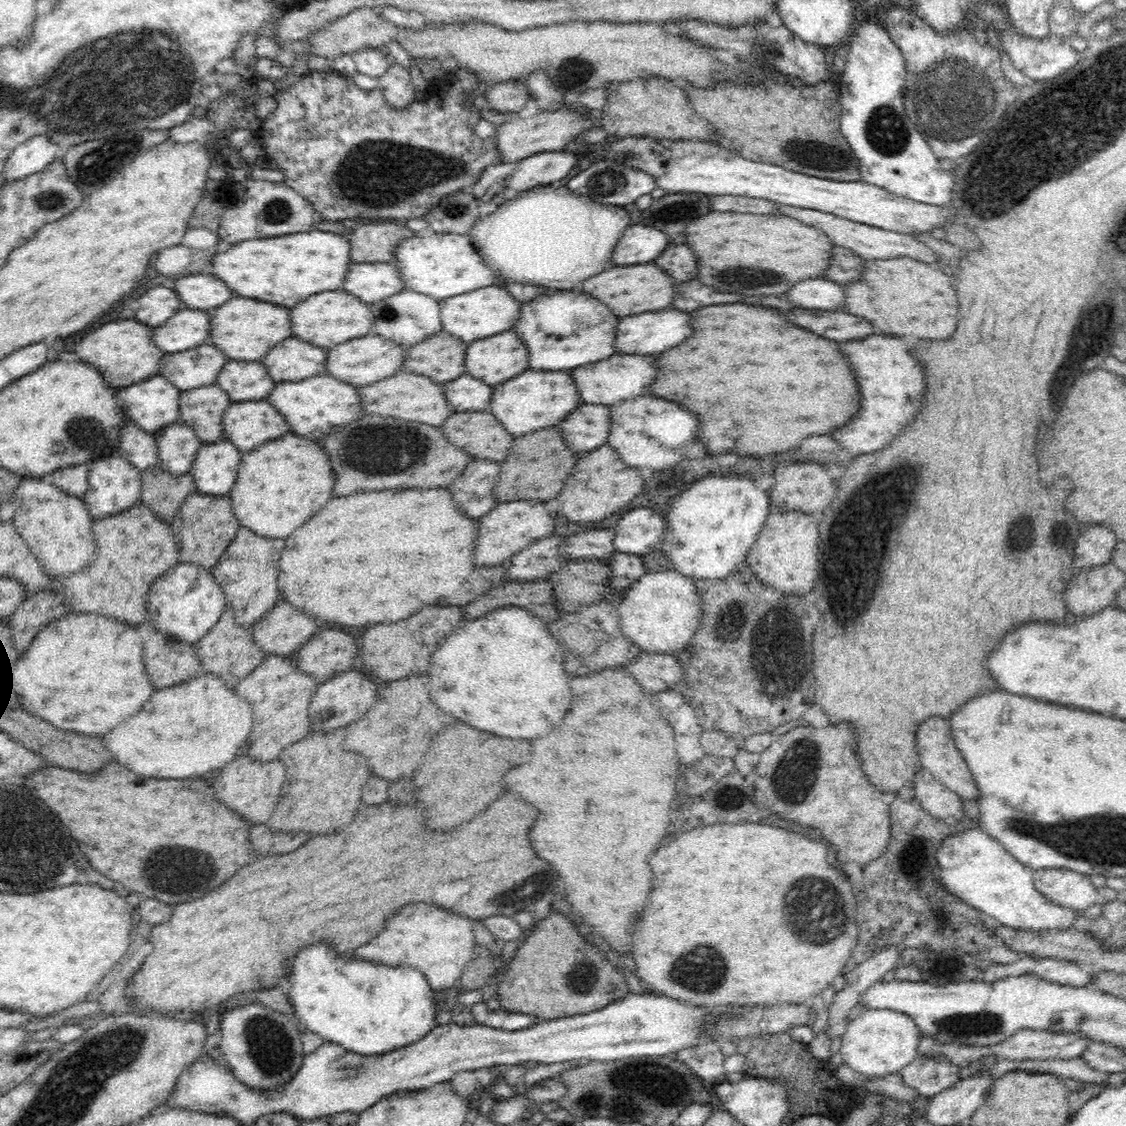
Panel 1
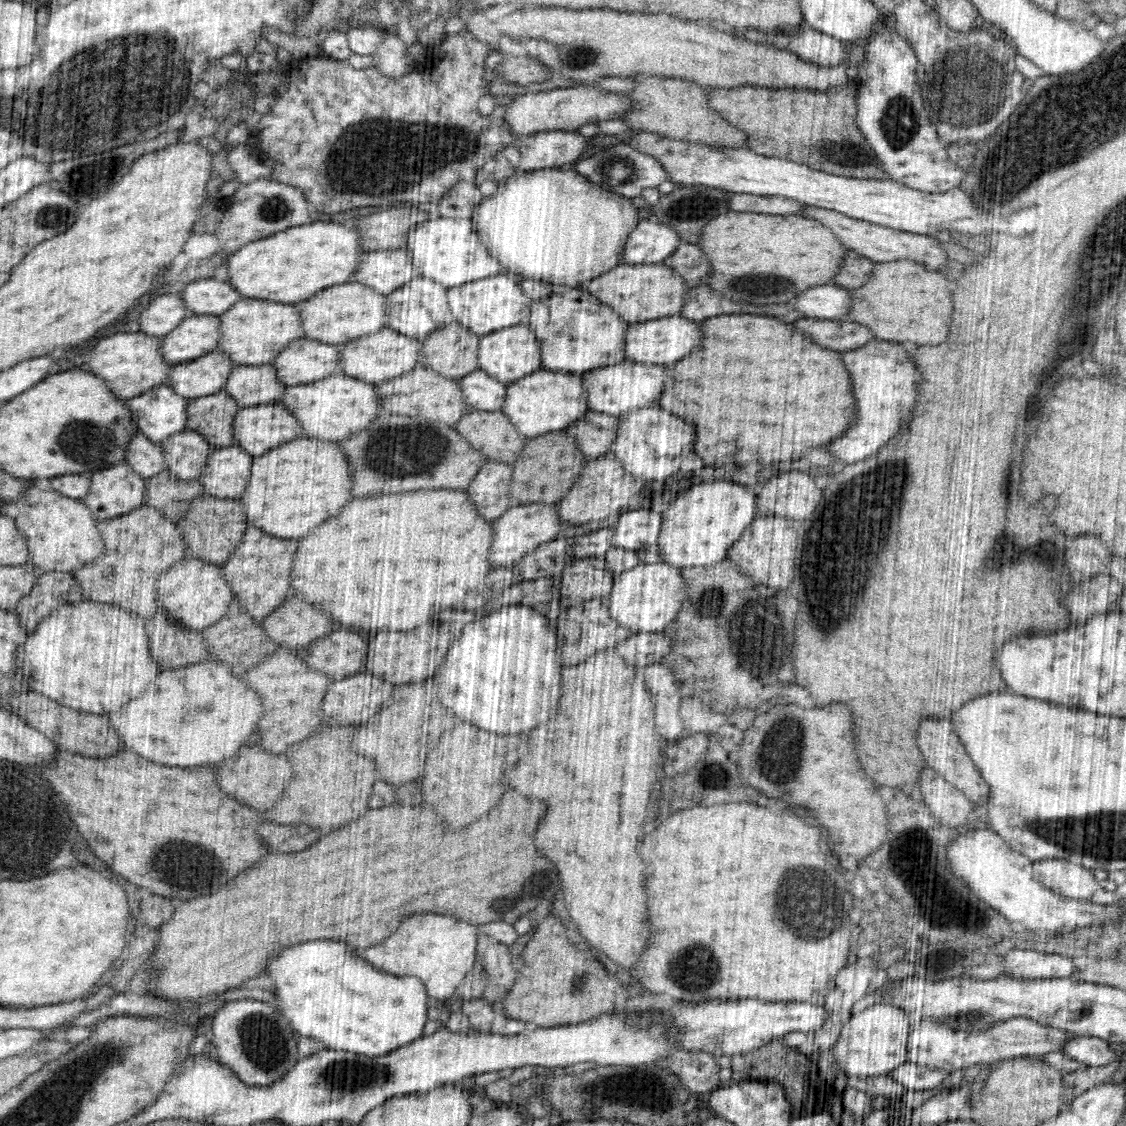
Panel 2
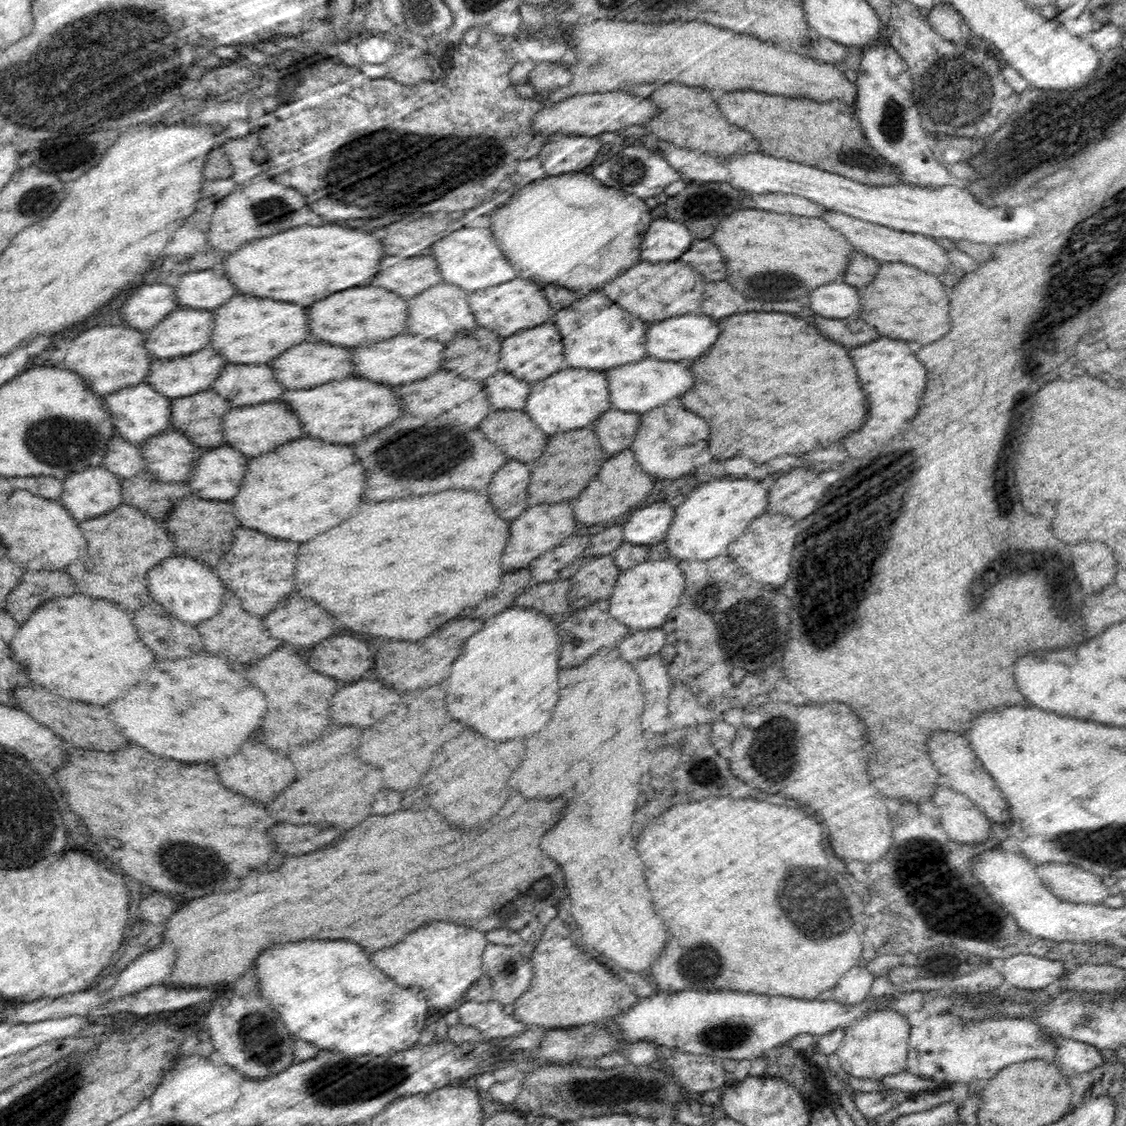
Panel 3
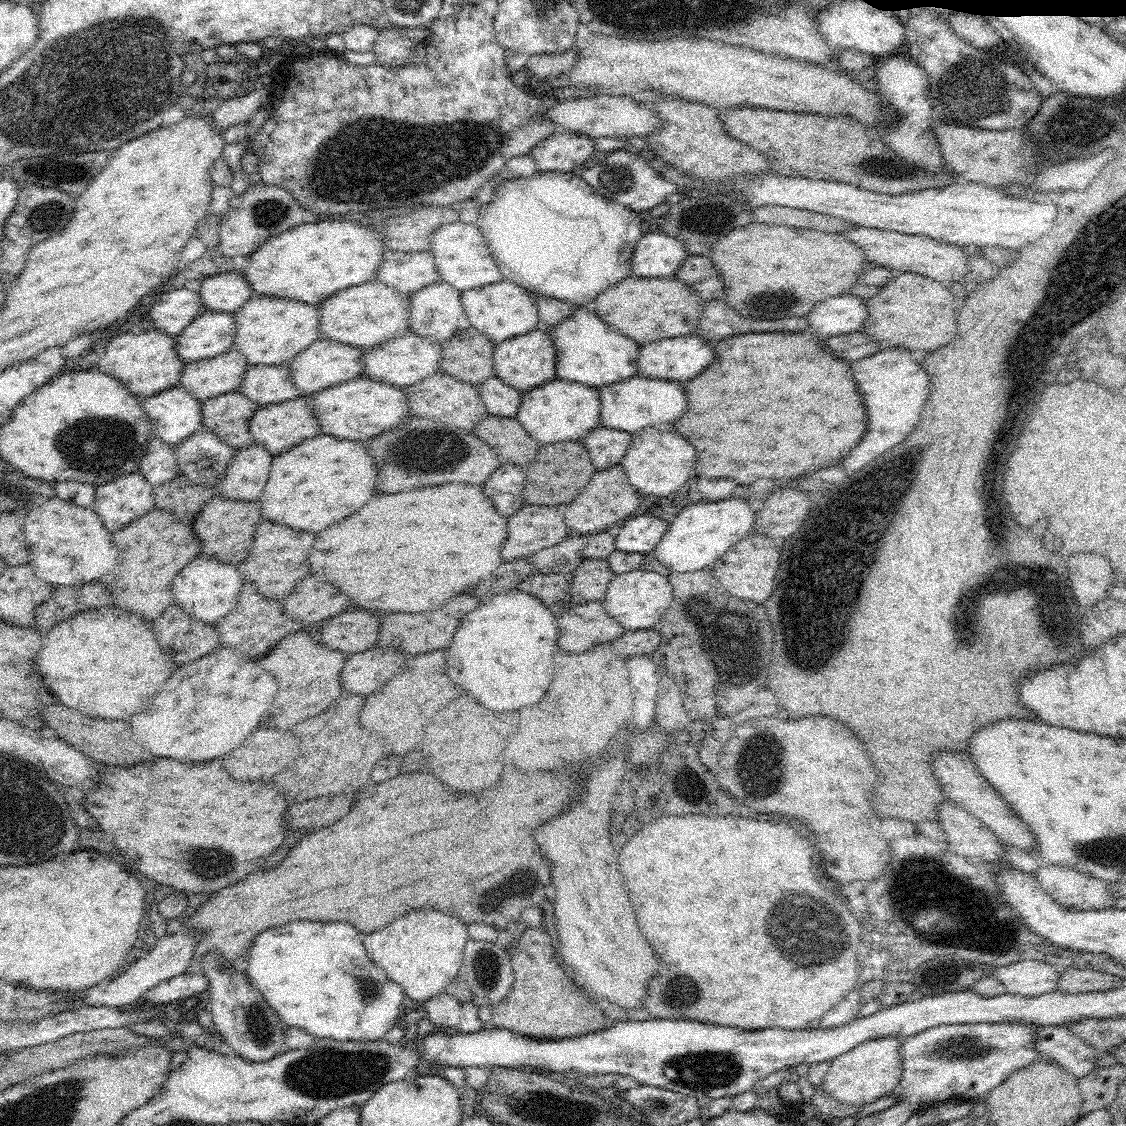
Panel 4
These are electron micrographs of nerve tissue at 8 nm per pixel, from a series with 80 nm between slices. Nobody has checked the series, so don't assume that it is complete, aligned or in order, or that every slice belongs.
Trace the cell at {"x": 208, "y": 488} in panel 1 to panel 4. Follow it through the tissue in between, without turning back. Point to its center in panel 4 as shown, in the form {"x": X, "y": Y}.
{"x": 246, "y": 476}

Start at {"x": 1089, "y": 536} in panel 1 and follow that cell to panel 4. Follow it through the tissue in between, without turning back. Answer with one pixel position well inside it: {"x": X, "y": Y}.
{"x": 1090, "y": 577}

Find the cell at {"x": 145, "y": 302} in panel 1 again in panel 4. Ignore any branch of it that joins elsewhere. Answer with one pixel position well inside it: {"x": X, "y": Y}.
{"x": 177, "y": 309}

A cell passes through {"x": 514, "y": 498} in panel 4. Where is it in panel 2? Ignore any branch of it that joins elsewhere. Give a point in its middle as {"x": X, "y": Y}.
{"x": 491, "y": 491}

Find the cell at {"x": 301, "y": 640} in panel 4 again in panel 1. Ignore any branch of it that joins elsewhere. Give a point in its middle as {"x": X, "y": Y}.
{"x": 280, "y": 697}

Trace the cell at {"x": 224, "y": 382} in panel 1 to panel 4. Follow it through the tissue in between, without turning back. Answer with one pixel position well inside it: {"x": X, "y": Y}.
{"x": 266, "y": 386}

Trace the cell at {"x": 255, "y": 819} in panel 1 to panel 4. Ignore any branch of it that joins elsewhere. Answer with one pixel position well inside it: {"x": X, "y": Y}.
{"x": 265, "y": 752}

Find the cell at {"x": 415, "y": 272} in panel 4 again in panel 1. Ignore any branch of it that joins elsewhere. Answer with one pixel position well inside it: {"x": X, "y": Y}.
{"x": 372, "y": 282}

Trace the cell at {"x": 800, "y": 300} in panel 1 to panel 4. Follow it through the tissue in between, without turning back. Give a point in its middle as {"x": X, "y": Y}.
{"x": 843, "y": 315}

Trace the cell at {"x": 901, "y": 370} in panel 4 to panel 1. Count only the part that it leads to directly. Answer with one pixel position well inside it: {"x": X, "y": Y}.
{"x": 891, "y": 379}

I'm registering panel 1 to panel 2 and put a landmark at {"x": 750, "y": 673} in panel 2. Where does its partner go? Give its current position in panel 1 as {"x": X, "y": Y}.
{"x": 772, "y": 698}

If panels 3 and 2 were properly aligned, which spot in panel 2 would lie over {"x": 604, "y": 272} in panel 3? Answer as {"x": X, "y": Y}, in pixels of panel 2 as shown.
{"x": 590, "y": 271}

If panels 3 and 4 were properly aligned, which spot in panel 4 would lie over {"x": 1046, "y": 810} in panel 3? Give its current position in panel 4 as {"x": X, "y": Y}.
{"x": 1043, "y": 817}

